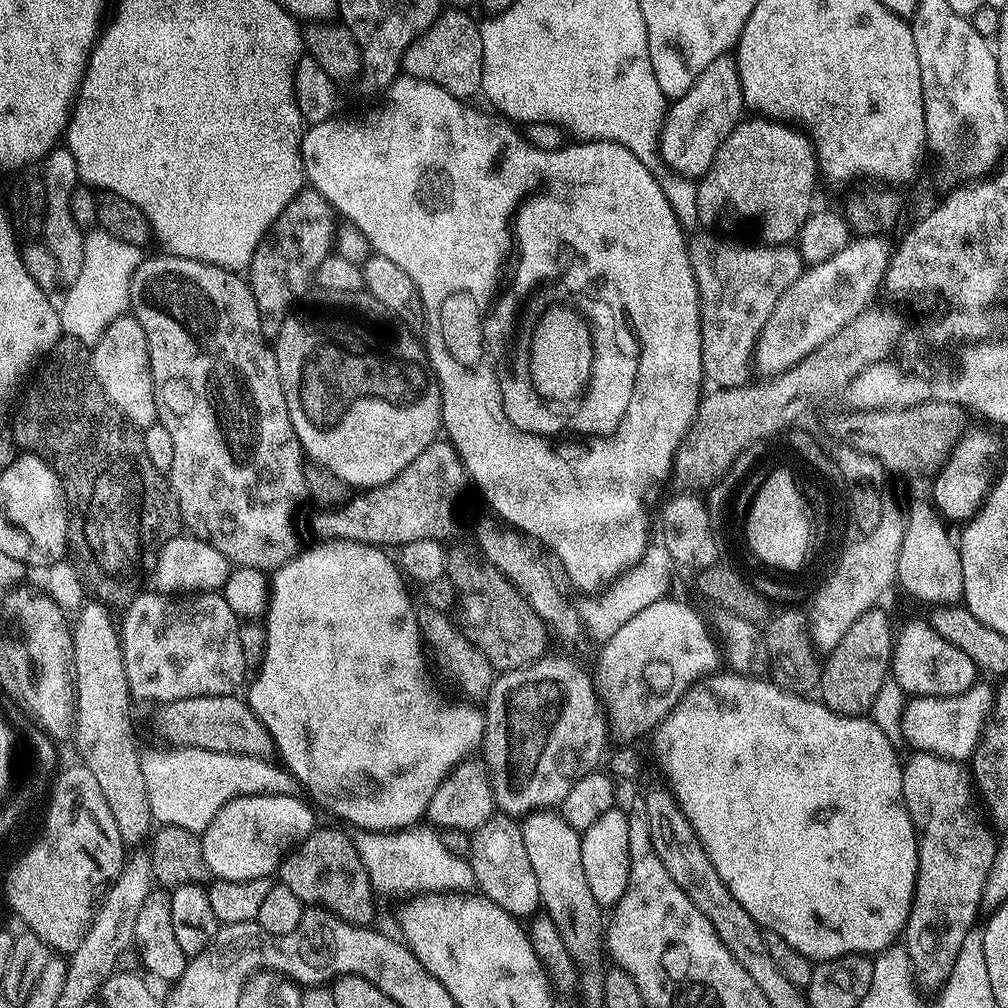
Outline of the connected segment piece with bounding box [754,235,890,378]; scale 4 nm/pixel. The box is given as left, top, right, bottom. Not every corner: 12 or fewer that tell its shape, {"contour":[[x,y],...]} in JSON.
{"contour":[[853,239],[805,267],[756,340],[777,376],[873,303],[890,248]]}

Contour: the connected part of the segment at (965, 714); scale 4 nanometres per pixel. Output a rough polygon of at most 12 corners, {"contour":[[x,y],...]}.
{"contour":[[993,685],[913,696],[912,750],[967,761],[991,717]]}

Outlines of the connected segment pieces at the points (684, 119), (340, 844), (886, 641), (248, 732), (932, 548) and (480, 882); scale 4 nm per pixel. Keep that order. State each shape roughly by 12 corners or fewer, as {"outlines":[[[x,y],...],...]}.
{"outlines":[[[735,55],[714,58],[660,130],[663,163],[703,176],[745,108]],[[313,827],[281,860],[306,906],[368,926],[374,885],[347,831]],[[877,606],[823,661],[818,696],[871,713],[890,676],[894,627]],[[239,695],[159,710],[173,745],[272,760],[270,730]],[[927,499],[907,509],[896,578],[931,606],[964,595],[960,549]],[[520,824],[471,833],[475,887],[511,916],[539,909]]]}

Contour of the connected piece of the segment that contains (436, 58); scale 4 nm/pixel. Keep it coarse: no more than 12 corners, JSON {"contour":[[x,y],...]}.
{"contour":[[441,11],[400,63],[462,101],[482,82],[480,24]]}

